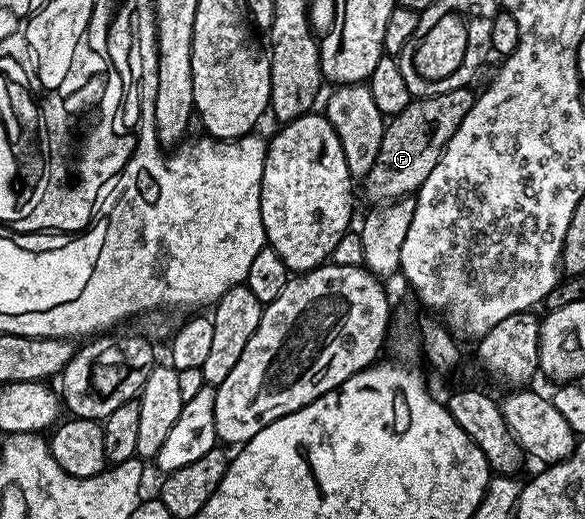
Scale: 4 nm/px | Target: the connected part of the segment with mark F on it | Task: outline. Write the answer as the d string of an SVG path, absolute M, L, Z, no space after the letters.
M461 86L452 92L414 98L404 112L393 115L387 121L386 131L380 140L380 152L376 152L376 164L372 164L372 172L368 172L364 179L370 204L385 204L397 198L417 195L424 180L428 180L428 172L436 168L448 140L452 140L464 116L468 116L476 97L475 91L472 91Z

